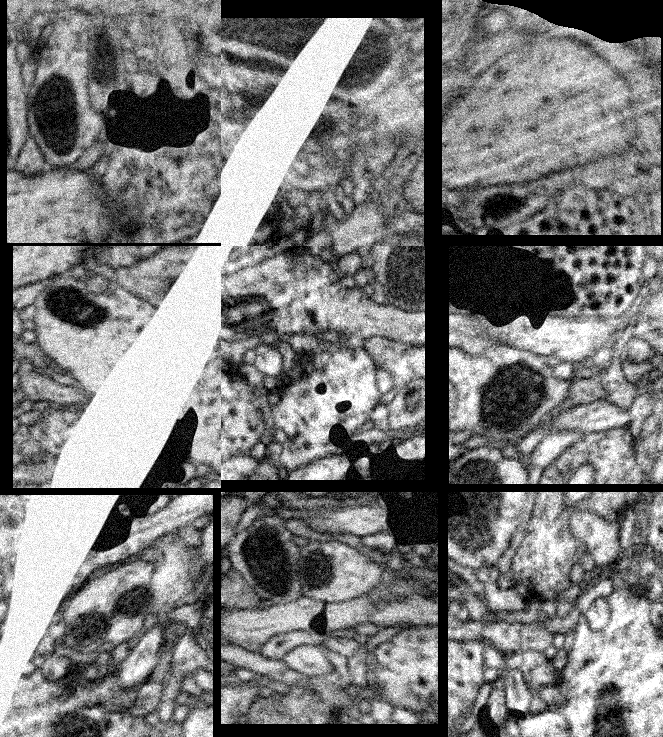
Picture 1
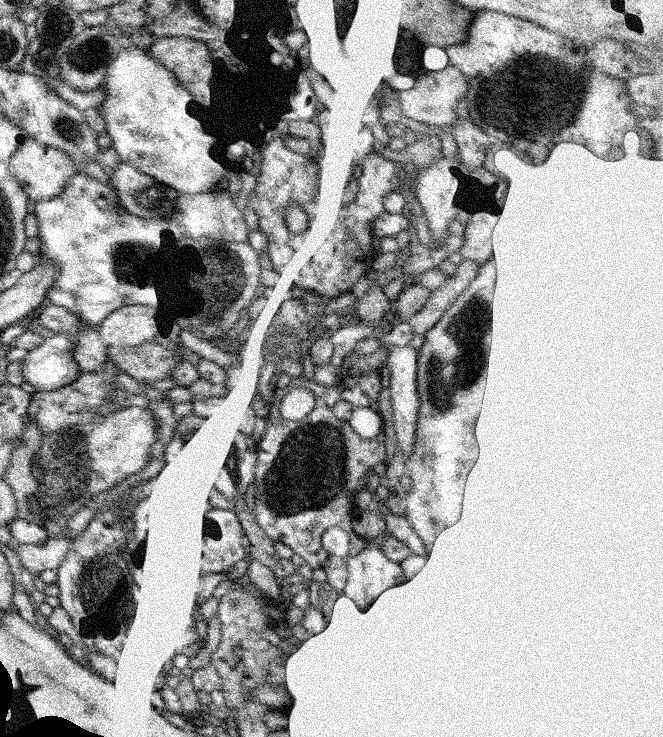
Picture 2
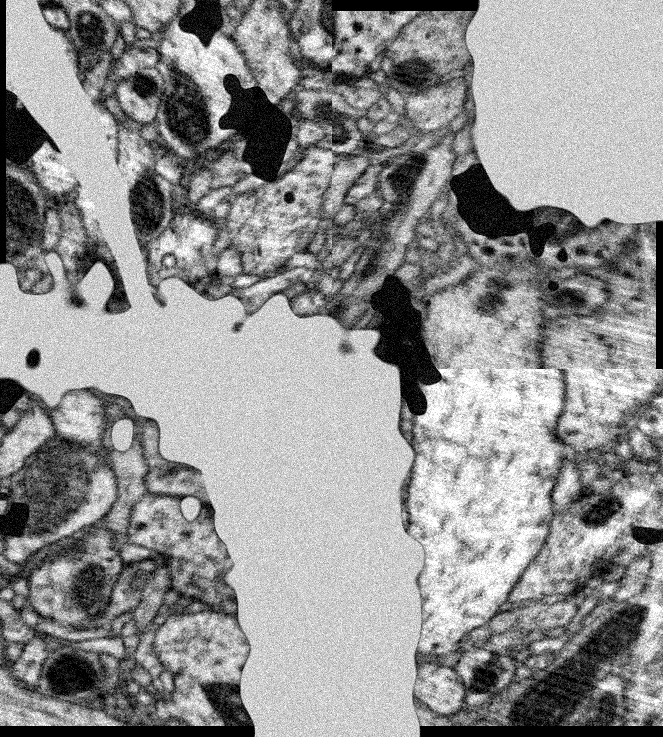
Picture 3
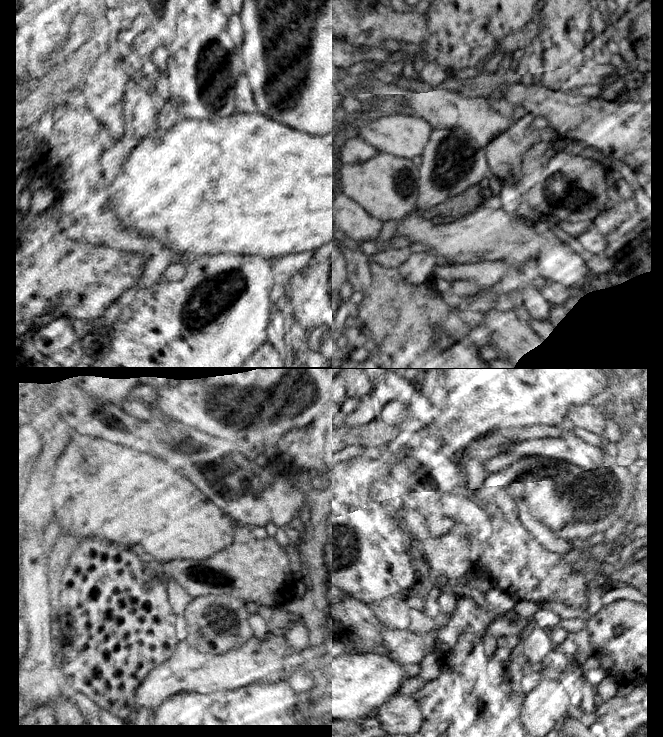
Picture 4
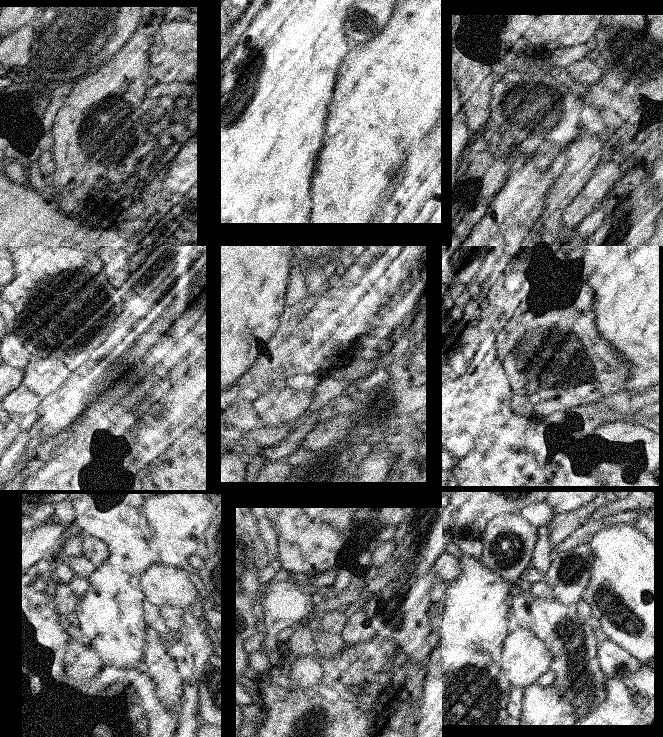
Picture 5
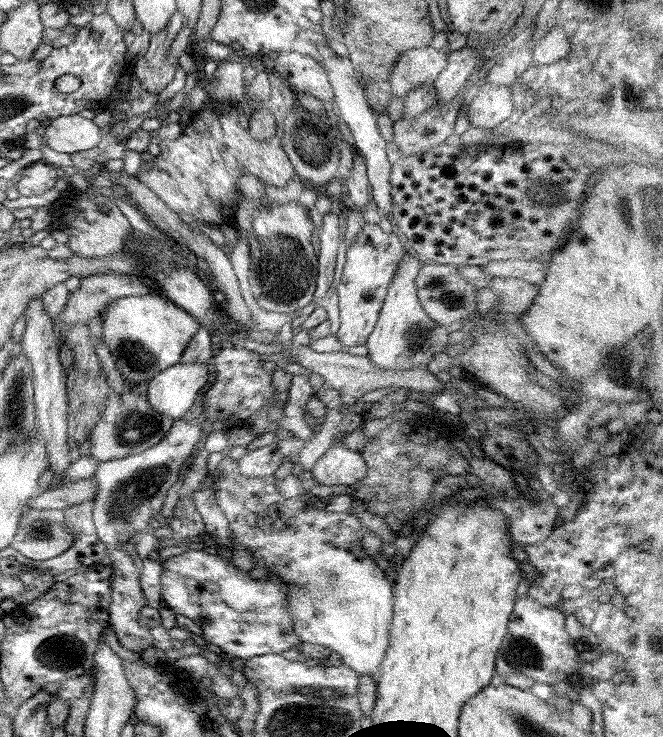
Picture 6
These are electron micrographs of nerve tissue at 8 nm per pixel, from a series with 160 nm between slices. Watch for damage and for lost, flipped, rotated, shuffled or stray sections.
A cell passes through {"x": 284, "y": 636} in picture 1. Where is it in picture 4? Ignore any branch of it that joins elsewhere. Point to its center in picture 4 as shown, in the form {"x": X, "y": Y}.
{"x": 486, "y": 273}

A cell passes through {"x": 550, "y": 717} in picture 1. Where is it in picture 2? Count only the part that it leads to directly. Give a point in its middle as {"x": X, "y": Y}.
{"x": 38, "y": 171}

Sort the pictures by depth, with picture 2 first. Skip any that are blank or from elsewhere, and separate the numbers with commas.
2, 5, 3, 6, 4, 1

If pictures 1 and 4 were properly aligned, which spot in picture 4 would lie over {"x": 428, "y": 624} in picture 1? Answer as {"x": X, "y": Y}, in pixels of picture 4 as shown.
{"x": 623, "y": 608}

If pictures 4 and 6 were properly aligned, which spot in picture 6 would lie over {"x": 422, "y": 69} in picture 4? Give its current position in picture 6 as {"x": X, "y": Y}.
{"x": 219, "y": 453}

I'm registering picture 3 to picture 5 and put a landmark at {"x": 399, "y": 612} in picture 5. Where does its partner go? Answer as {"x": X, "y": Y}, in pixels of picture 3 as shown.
{"x": 353, "y": 314}

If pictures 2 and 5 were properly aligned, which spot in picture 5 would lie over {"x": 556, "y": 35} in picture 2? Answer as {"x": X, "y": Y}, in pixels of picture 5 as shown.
{"x": 77, "y": 262}

